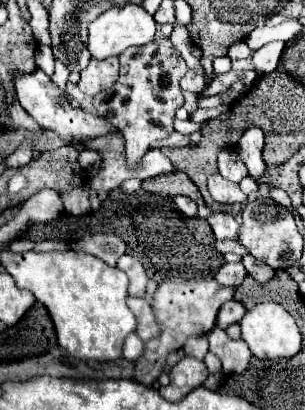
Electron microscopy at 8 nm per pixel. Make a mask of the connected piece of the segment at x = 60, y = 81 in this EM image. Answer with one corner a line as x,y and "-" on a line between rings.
56,57
56,71
54,71
54,75
52,75
52,81
54,81
56,85
60,85
60,87
66,87
68,75
70,75
68,67
66,67
66,65

